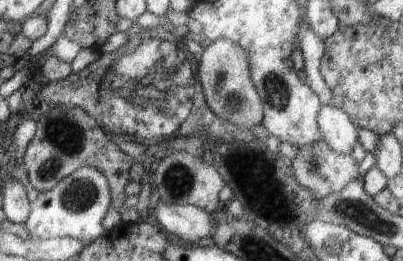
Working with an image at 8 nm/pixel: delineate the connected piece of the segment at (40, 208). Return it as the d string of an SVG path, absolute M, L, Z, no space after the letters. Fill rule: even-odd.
M90 166L79 167L67 175L56 187L46 191L27 189L27 198L31 212L24 225L28 228L31 239L41 242L52 238L71 237L81 239L86 245L104 236L102 220L110 207L111 197L106 177Z

